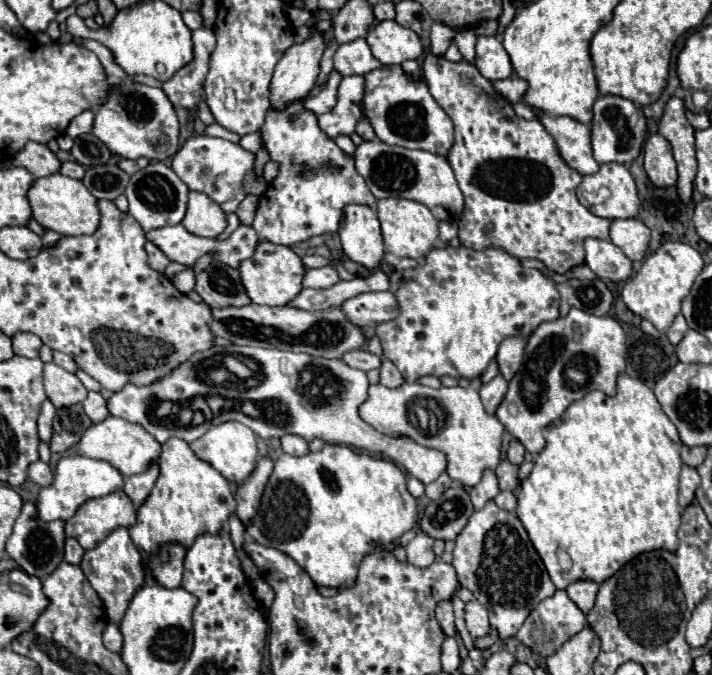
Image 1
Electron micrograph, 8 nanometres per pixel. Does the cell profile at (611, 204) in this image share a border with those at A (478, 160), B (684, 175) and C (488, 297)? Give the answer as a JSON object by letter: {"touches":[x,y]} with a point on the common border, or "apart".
{"A":{"touches":[599,216]},"B":"apart","C":"apart"}

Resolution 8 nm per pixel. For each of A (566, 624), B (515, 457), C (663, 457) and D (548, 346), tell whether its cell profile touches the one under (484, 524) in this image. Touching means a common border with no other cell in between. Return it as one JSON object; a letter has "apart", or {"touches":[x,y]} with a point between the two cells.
{"A":{"touches":[531,611]},"B":"apart","C":{"touches":[536,550]},"D":"apart"}

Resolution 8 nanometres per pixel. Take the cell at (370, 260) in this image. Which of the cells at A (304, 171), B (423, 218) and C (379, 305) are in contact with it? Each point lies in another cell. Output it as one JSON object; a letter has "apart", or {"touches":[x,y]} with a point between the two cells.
{"A":{"touches":[347,205]},"B":{"touches":[380,229]},"C":"apart"}

